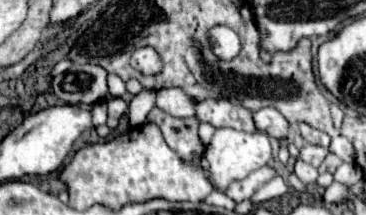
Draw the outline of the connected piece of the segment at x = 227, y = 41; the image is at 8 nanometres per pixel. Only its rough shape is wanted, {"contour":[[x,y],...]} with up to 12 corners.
{"contour":[[229,29],[209,31],[213,53],[219,59],[233,59],[241,51]]}

